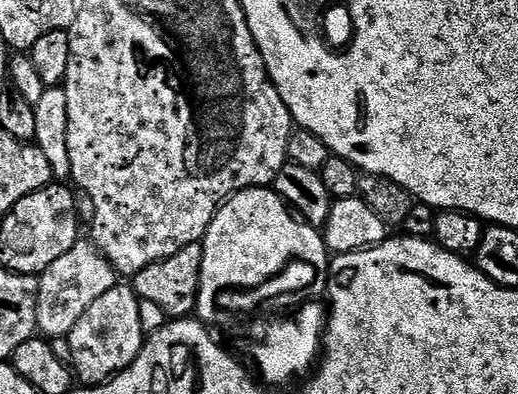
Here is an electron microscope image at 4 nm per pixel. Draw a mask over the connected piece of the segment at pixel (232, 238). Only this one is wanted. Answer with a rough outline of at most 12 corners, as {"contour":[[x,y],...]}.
{"contour":[[268,187],[227,198],[202,244],[199,314],[291,256],[321,230]]}

